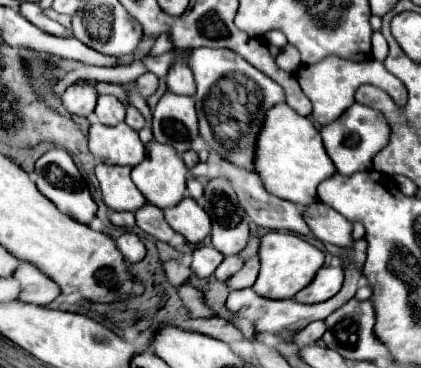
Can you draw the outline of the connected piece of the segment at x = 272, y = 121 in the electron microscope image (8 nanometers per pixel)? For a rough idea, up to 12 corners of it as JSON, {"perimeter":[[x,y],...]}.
{"perimeter":[[265,112],[253,170],[301,206],[335,174],[313,122]]}

